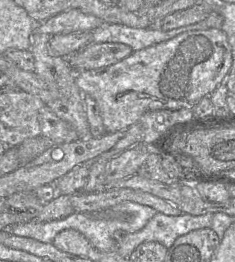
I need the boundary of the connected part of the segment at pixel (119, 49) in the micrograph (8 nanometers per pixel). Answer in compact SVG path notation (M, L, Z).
M90 42L65 59L76 71L98 69L116 63L133 53L131 47L122 43Z

